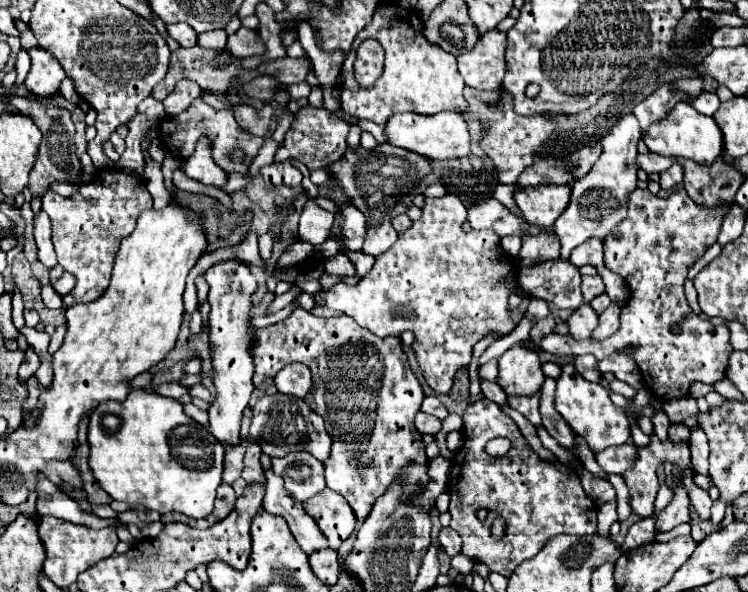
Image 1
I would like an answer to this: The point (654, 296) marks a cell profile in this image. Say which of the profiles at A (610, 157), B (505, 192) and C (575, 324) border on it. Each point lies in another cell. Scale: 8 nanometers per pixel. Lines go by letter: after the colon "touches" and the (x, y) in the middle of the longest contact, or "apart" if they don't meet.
A: touches (625, 214)
B: apart
C: touches (577, 339)

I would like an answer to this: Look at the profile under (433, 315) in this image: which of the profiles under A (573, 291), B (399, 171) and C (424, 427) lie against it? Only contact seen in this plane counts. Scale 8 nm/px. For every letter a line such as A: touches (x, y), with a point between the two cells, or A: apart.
A: touches (518, 282)
B: touches (389, 247)
C: apart

